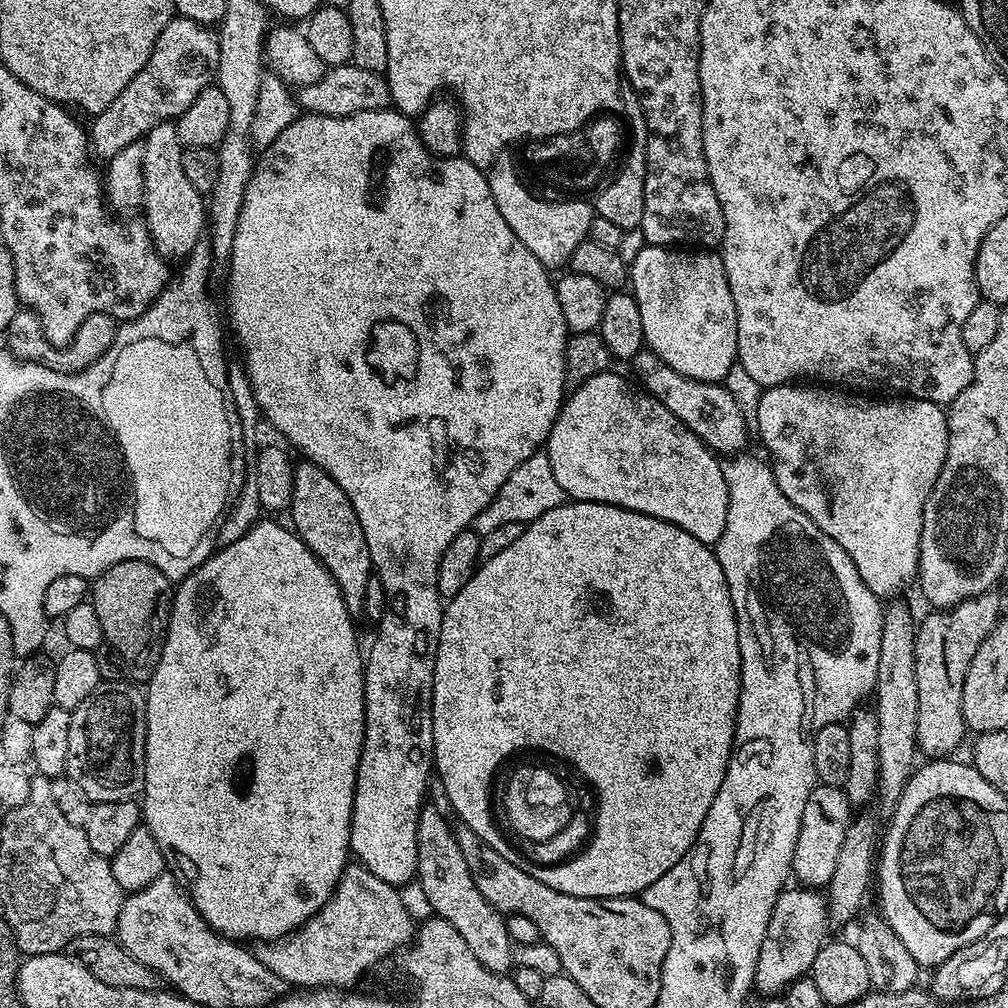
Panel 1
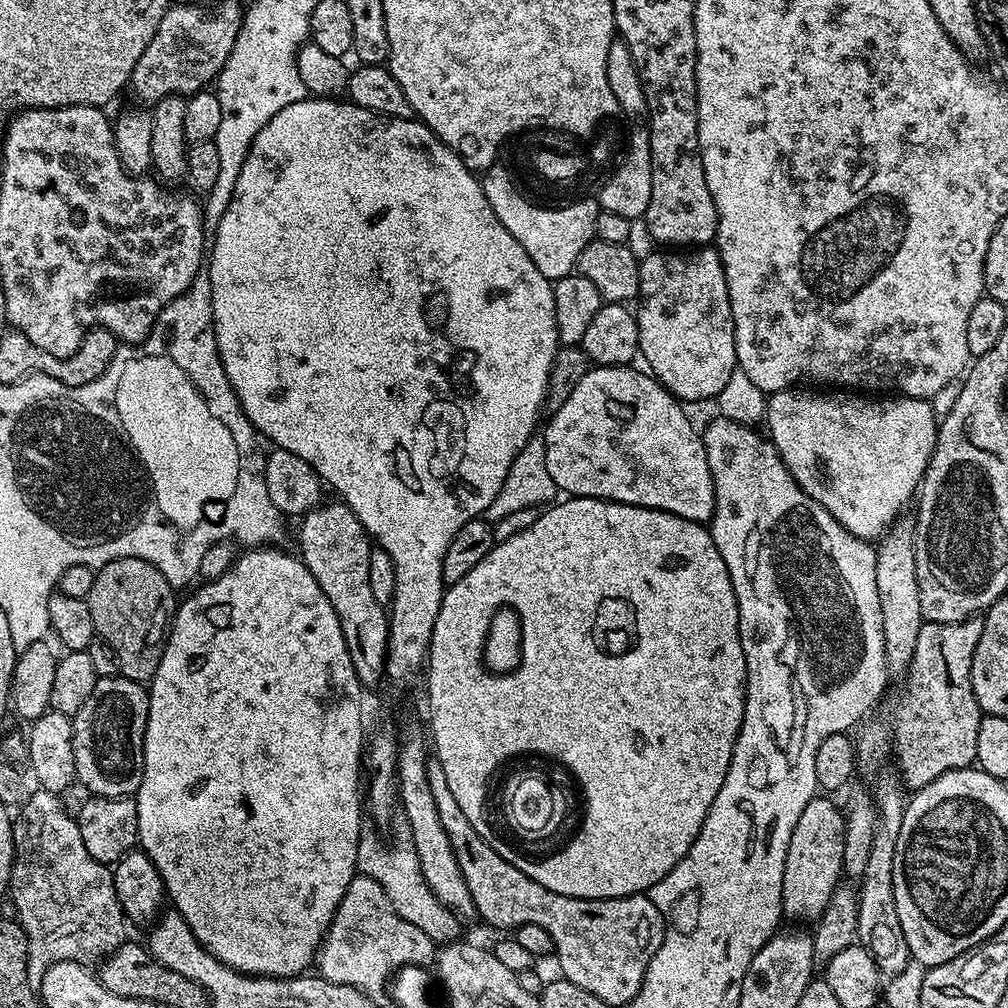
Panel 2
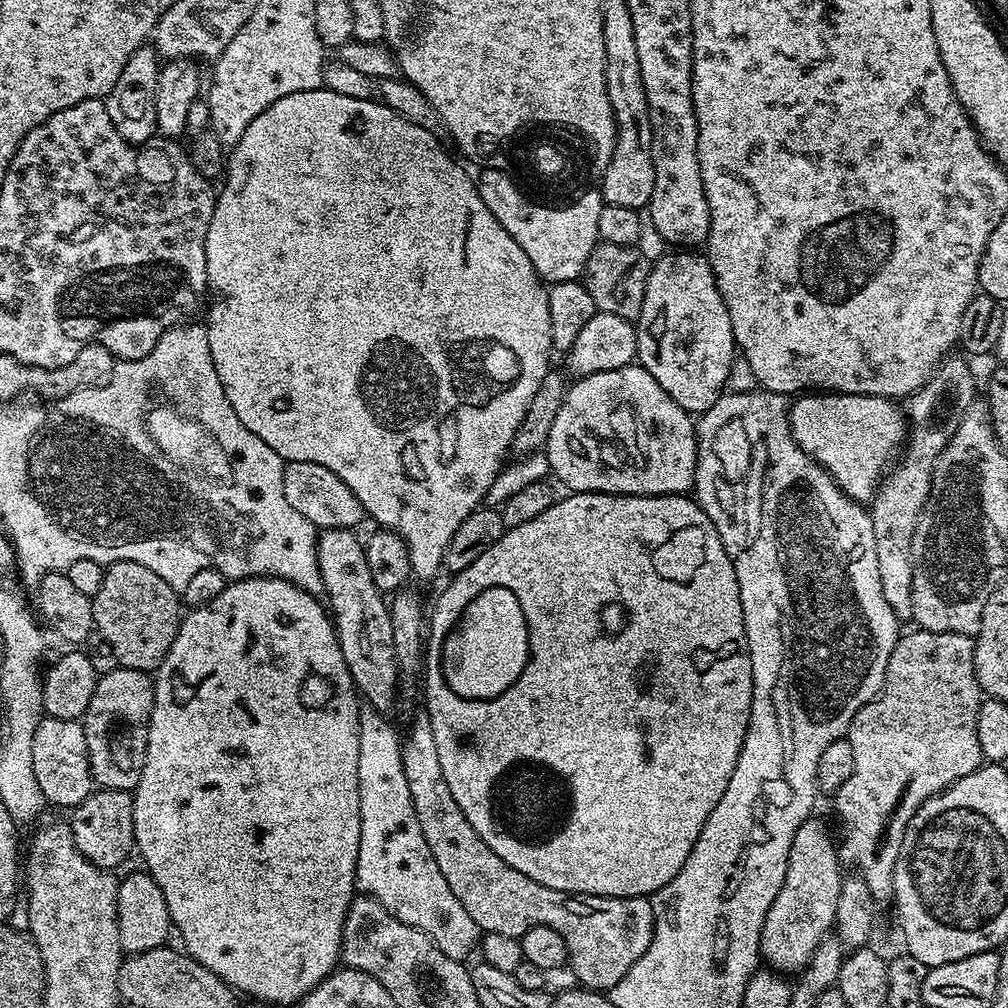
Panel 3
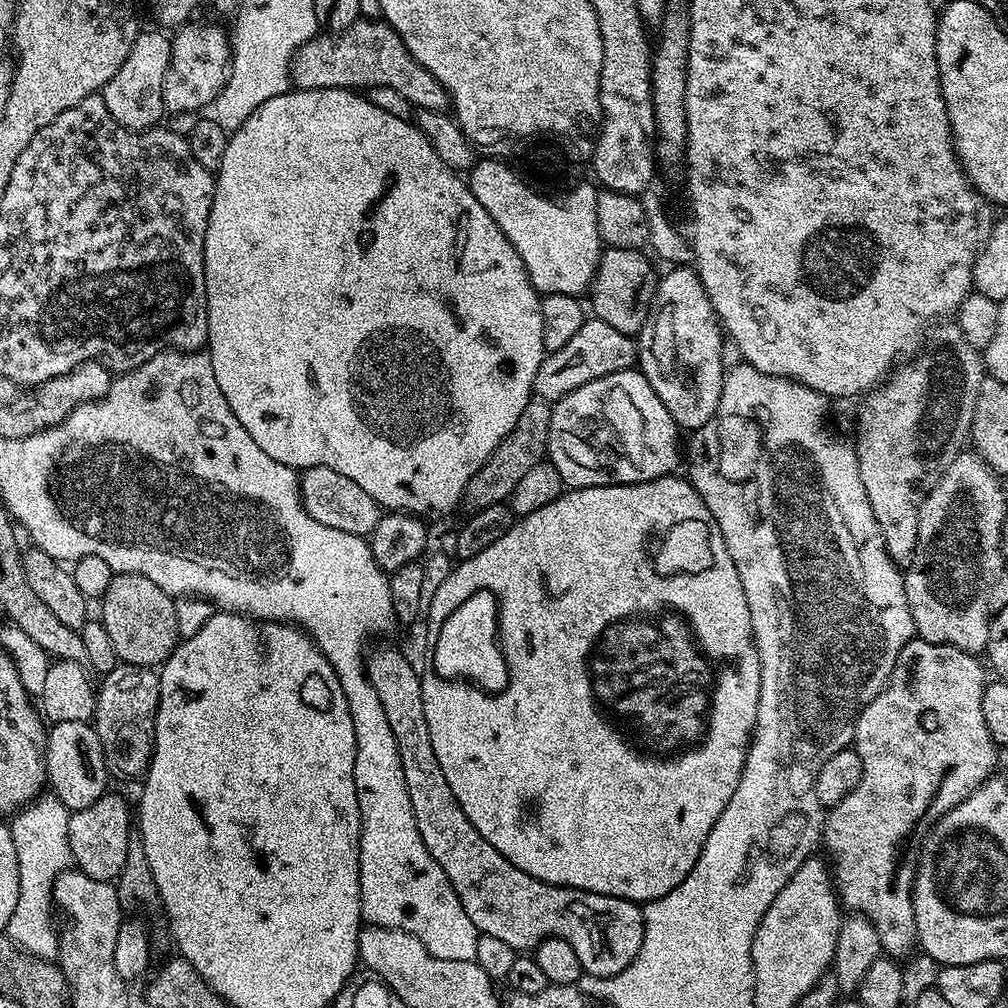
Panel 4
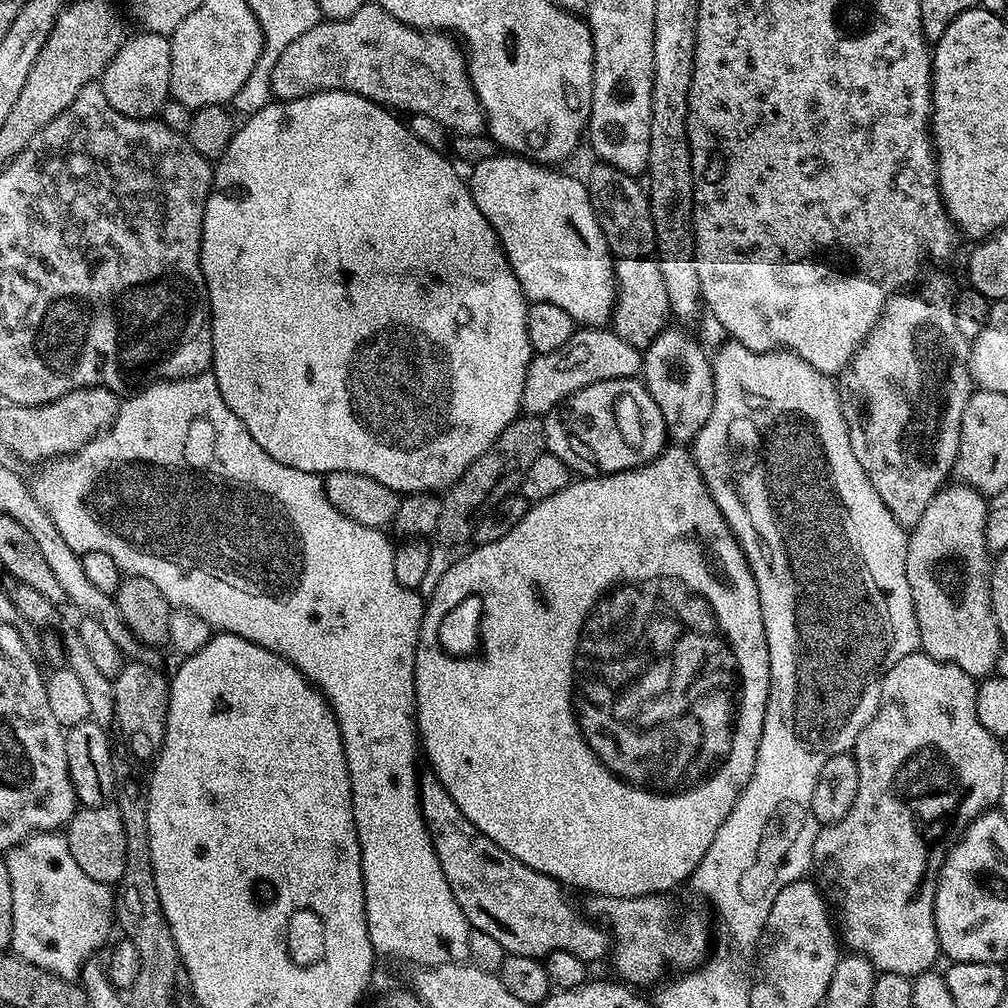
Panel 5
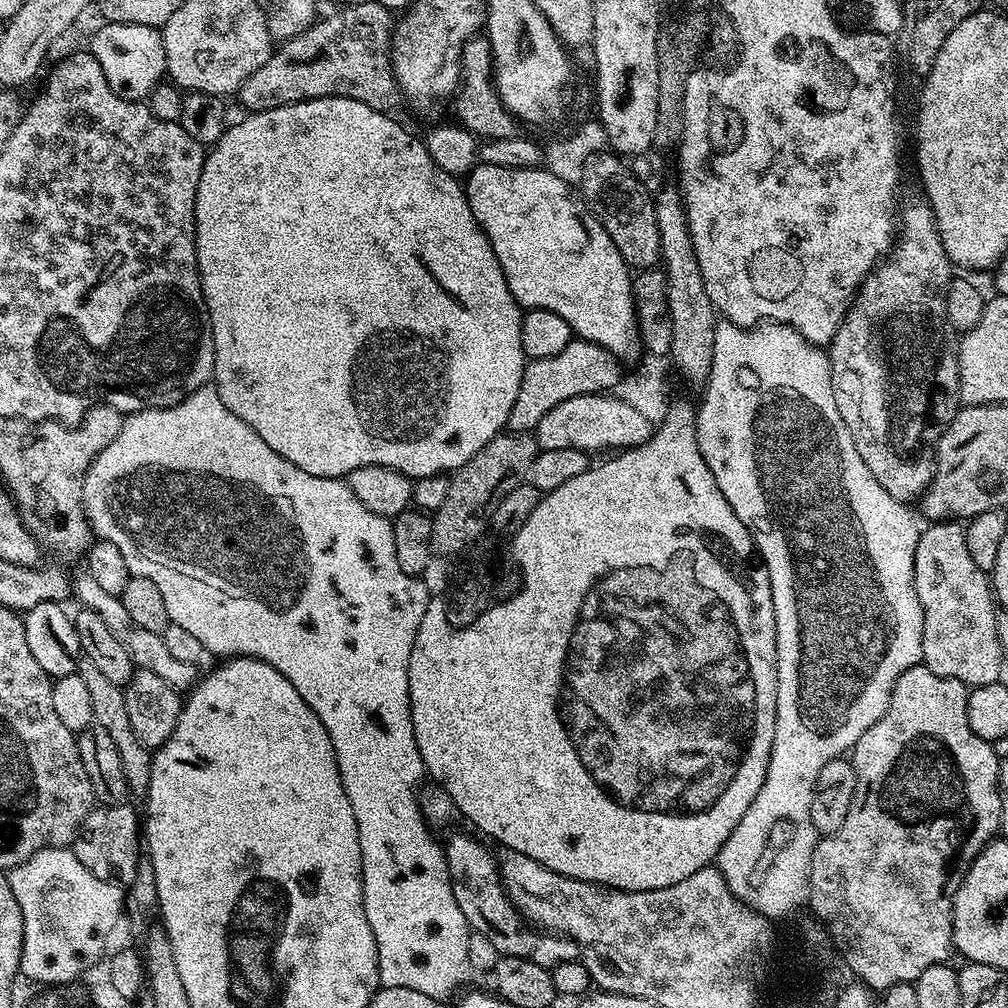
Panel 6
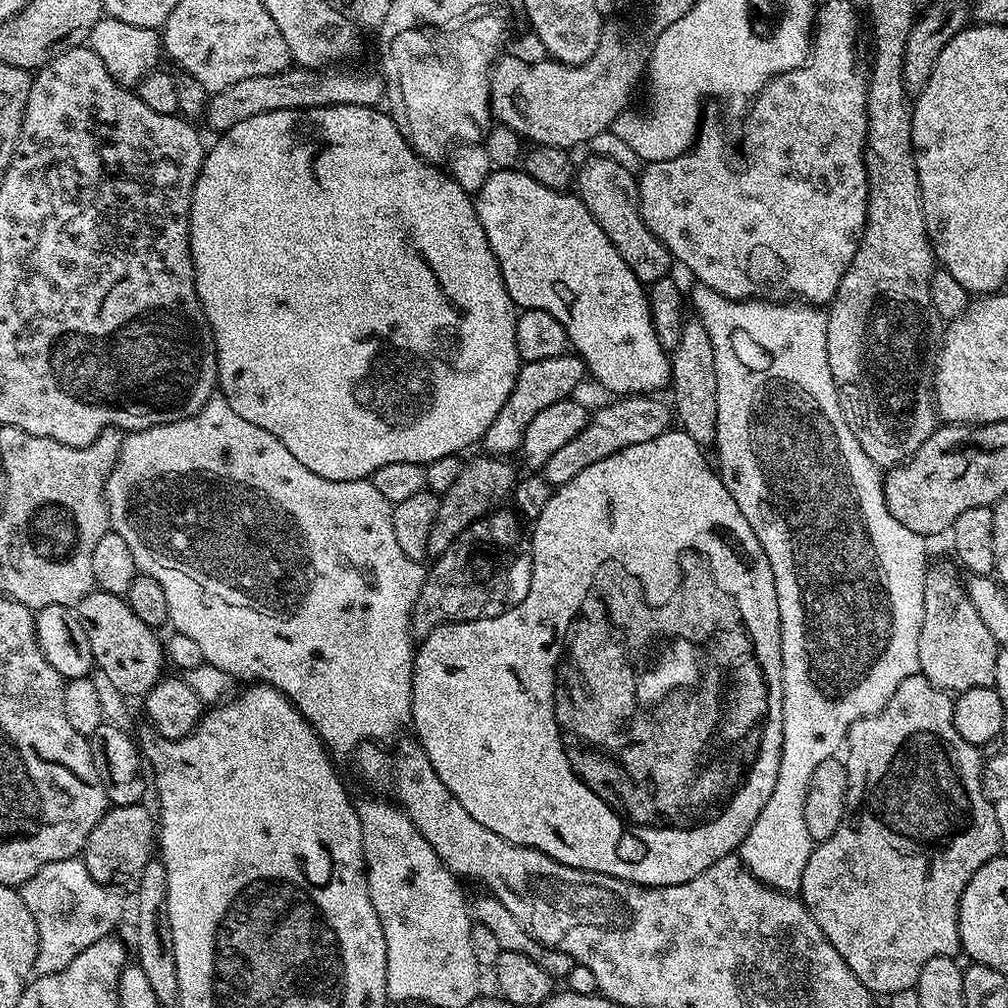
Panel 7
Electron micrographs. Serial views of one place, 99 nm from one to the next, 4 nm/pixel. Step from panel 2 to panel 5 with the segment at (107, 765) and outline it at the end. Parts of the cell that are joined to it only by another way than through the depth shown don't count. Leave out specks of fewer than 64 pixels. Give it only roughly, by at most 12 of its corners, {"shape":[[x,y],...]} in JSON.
{"shape":[[128,662],[112,681],[114,728],[137,761],[164,744],[170,680]]}

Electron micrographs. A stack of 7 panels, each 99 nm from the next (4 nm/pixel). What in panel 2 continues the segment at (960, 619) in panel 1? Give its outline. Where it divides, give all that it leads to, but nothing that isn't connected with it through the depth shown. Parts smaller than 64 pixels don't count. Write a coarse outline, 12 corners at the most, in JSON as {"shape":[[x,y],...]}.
{"shape":[[983,619],[925,622],[904,693],[855,741],[905,789],[976,763]]}

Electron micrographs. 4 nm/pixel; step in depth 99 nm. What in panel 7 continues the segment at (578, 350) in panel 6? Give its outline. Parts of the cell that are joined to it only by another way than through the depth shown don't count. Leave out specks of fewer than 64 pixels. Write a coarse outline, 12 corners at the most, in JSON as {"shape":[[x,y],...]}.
{"shape":[[575,354],[521,363],[486,430],[489,456],[519,453],[530,421],[586,379]]}

